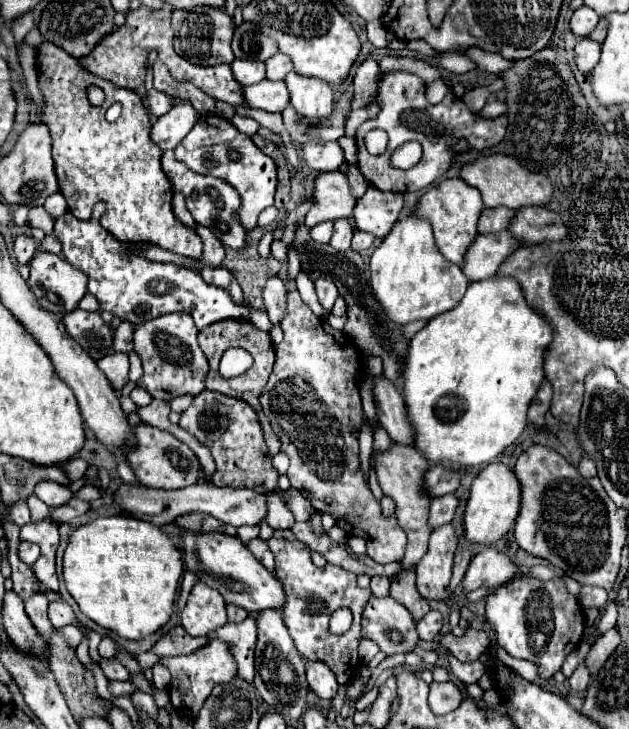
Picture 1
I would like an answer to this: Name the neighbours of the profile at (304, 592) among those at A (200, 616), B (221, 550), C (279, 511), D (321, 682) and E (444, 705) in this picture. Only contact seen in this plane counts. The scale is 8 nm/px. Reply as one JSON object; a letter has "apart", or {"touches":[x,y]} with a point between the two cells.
{"A":"apart","B":{"touches":[283,588]},"C":{"touches":[282,530]},"D":{"touches":[327,666]},"E":"apart"}

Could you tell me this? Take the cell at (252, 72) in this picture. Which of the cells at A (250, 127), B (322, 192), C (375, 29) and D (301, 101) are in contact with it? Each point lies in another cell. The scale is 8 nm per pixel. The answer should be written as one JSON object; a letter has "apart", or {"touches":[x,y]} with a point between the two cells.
{"A":"apart","B":"apart","C":"apart","D":"apart"}

